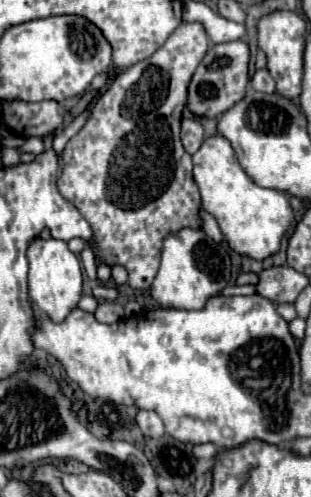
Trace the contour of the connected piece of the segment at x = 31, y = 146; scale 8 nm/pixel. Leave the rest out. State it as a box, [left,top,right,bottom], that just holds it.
[18,137,44,155]

